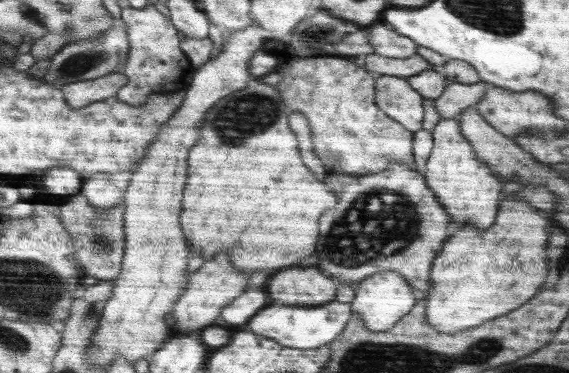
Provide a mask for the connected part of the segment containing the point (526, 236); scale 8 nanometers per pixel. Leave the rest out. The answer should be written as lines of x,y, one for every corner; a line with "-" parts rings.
507,198
501,206
501,220
497,220
497,224
493,224
493,228
477,234
475,228
461,228
459,232
454,232
453,238
449,240
447,246
444,247
444,250
437,255
435,262
432,266
432,280
431,280
431,289
424,292
427,294
427,301
425,301
425,318
429,324
436,329
436,332
445,332
445,334
455,334
455,332
463,332
469,330
469,328
475,328
480,326
489,320
497,319
507,315
507,312
515,311
519,307
523,307
525,303
529,302
532,298
535,298
537,294
537,288
541,284
545,283
547,279
547,250
545,250
545,242
547,242
547,234
551,230
551,224
547,220
547,216
531,206
527,206
525,202
519,202
515,198

